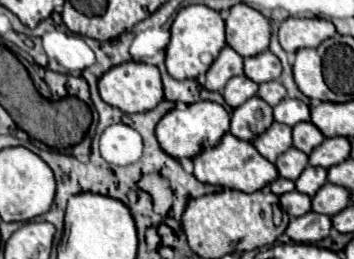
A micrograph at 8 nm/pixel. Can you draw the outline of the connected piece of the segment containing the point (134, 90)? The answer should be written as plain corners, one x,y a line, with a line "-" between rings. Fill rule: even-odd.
134,60
112,66
106,74
102,74
100,80
98,80
98,90
100,90
100,96
102,96
104,102
120,108
126,114
146,112
146,110
154,108
164,98
158,68
150,66
150,64
144,64
144,62
134,62

